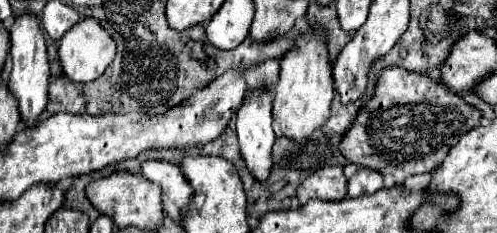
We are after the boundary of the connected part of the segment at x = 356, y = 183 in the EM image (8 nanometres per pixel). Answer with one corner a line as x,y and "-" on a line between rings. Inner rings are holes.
361,167
351,179
349,179
349,197
359,197
363,193
375,193
383,189
383,177
379,171

